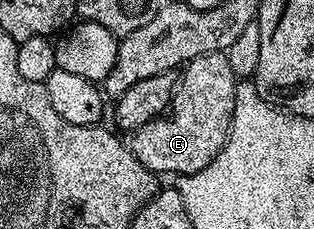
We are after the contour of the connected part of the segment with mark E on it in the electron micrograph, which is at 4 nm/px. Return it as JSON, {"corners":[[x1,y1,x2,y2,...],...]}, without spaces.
{"corners":[[213,52,207,56,197,56,195,60,185,65,174,89,174,99,168,109,168,114,163,114,158,119,148,122,145,126,133,133,128,147,134,157,150,172,163,174,162,172,174,172,178,176,196,174,196,170,204,170,216,154,224,146,224,142,230,133,230,123,234,117,234,85,236,77,232,66,228,66,228,58,220,52]]}

